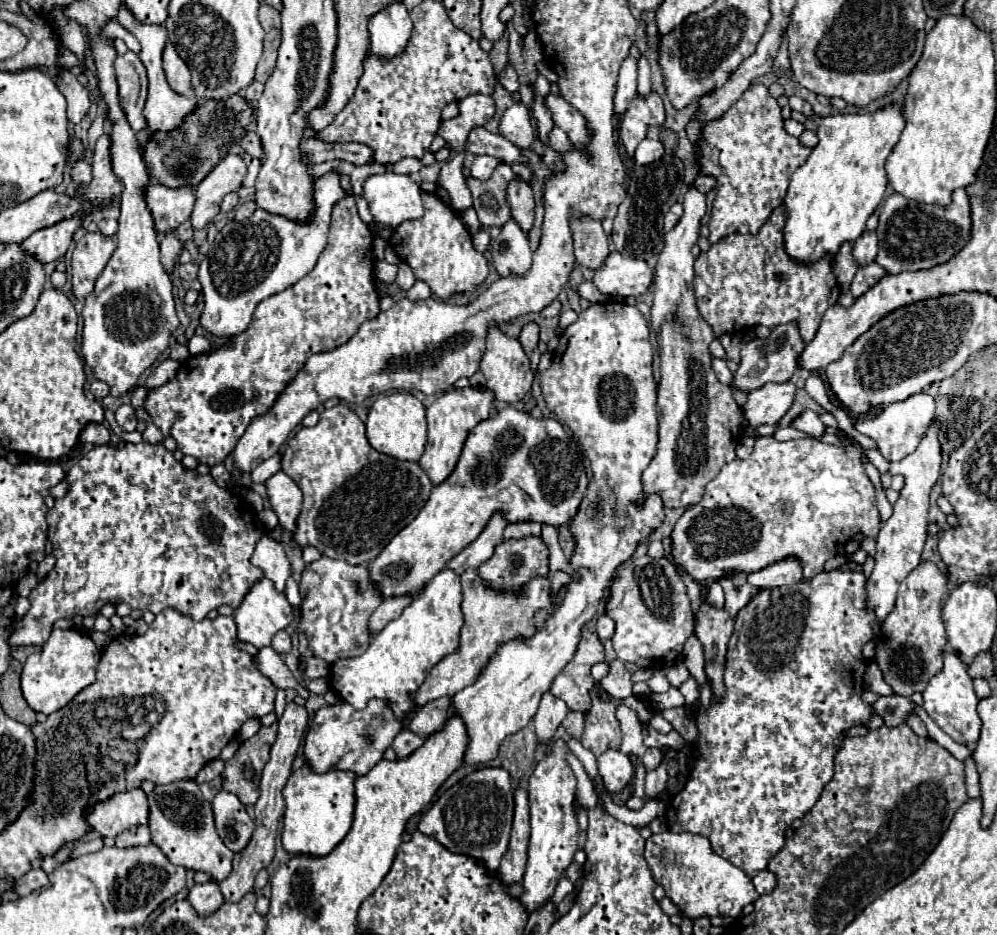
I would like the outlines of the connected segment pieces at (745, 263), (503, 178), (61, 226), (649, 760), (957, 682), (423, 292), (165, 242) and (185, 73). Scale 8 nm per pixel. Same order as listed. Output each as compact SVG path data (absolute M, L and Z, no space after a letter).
M783 206L777 208L765 226L759 230L757 236L743 236L743 234L731 234L721 238L717 244L709 248L709 252L699 254L695 260L695 296L697 296L697 306L701 316L711 324L715 336L721 336L725 332L735 332L741 326L757 326L763 324L767 328L775 328L781 324L795 322L799 326L799 334L803 342L811 342L821 318L827 308L837 304L839 298L839 284L831 272L831 258L825 256L813 266L803 266L793 262L785 250L783 250L783 224L785 224L785 214Z
M499 162L493 176L485 182L467 178L469 190L473 194L473 208L477 210L477 216L483 228L493 228L493 226L499 228L503 226L503 222L507 222L507 218L513 218L511 206L507 206L505 194L507 194L509 182L515 178L517 174L505 162Z
M79 210L79 214L73 214L71 218L63 218L63 222L57 222L55 226L37 230L21 246L25 248L25 252L37 256L43 264L59 260L61 256L65 256L73 240L73 234L81 228L83 220L89 214L91 214L89 210Z
M647 748L647 752L641 758L641 762L645 764L647 770L655 770L661 764L661 750L659 748Z
M945 654L943 656L943 670L941 674L933 676L929 680L929 686L923 692L923 708L925 712L935 720L935 724L951 736L957 744L977 744L979 740L979 730L981 730L981 720L977 716L977 696L973 690L973 680L967 674L967 666L959 660L957 654Z
M417 280L415 286L411 290L407 290L409 300L427 300L429 296L431 296L431 288L423 280Z
M171 230L165 234L165 238L161 240L161 262L165 266L165 270L171 274L173 272L173 266L175 266L175 258L177 254L181 252L183 244L179 240L179 234L177 230Z
M167 42L165 50L163 50L163 70L167 76L169 86L179 92L183 96L189 98L196 97L191 88L191 74L187 64L179 58L179 54L175 52L175 48L171 46L171 42Z

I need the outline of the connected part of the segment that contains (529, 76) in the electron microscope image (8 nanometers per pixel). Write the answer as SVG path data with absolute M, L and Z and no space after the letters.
M513 22L506 23L509 30L509 58L521 80L521 100L531 110L531 84L537 80L537 64L543 60L541 44L535 30L529 30L523 38L515 32Z

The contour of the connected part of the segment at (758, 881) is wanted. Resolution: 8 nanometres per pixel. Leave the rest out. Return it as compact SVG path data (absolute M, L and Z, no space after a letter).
M763 870L753 878L753 884L759 894L771 894L771 890L775 888L775 876L769 870Z

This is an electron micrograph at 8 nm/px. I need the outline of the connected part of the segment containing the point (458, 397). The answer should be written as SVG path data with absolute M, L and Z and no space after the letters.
M455 388L449 390L445 394L441 394L429 408L427 408L427 424L429 424L429 440L427 440L427 448L425 454L419 460L419 466L423 468L423 472L429 476L431 484L437 486L441 482L445 482L449 478L449 474L453 472L461 450L463 450L463 442L469 436L469 432L485 418L489 418L491 412L491 404L493 404L493 394L485 388Z

